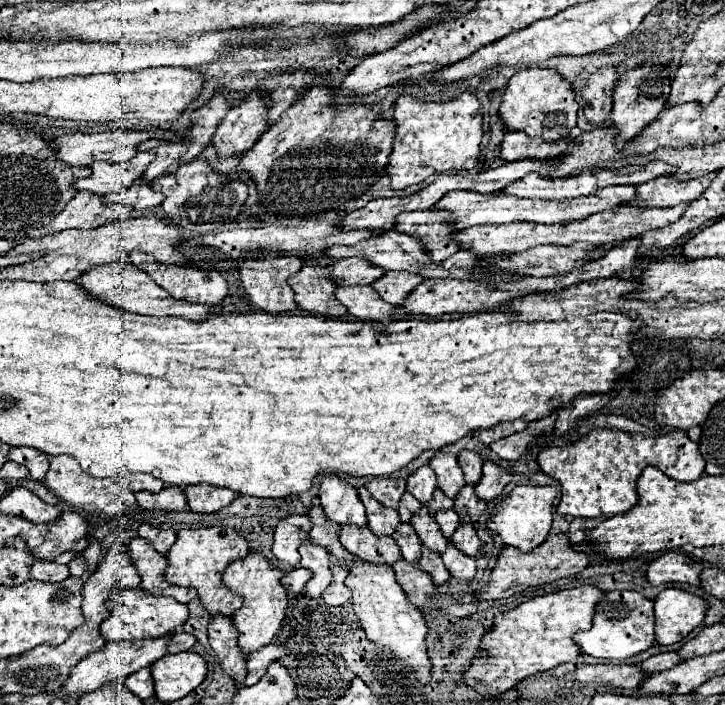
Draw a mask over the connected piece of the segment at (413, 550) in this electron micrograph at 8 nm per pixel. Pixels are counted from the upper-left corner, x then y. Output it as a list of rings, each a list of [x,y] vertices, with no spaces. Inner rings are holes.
[[[399,523],[393,539],[397,541],[401,549],[401,555],[406,561],[419,561],[422,543],[409,523]]]

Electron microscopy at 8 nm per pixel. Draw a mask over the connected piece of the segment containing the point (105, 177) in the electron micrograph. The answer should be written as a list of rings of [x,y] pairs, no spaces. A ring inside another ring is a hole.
[[[139,151],[133,159],[125,163],[97,161],[91,165],[91,175],[87,179],[79,179],[75,183],[75,189],[87,189],[97,195],[125,191],[139,175],[143,175],[143,171],[153,159],[153,151]]]

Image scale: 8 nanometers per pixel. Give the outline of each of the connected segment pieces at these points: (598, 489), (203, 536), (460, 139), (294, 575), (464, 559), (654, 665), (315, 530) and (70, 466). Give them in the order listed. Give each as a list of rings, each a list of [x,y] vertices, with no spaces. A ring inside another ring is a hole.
[[[593,429],[563,449],[541,449],[537,463],[543,473],[561,483],[561,503],[557,511],[571,517],[609,517],[629,511],[637,503],[637,477],[649,465],[659,467],[663,473],[667,473],[667,477],[679,482],[697,481],[705,471],[705,461],[697,443],[693,443],[687,433],[679,429],[667,435],[651,437],[617,429]]]
[[[199,527],[199,529],[181,529],[177,539],[167,555],[165,579],[173,585],[191,585],[197,589],[203,607],[215,615],[225,613],[233,615],[241,607],[241,597],[233,595],[223,585],[223,571],[229,563],[243,559],[249,553],[247,541],[231,527]]]
[[[465,91],[457,99],[449,99],[445,103],[431,103],[411,95],[401,95],[395,103],[393,119],[397,123],[397,131],[387,167],[393,189],[405,189],[421,183],[435,173],[449,169],[473,169],[477,165],[483,137],[483,109],[473,93]]]
[[[293,569],[289,573],[285,573],[285,577],[281,579],[283,587],[289,591],[289,593],[301,593],[307,585],[307,581],[313,577],[313,573],[309,569]]]
[[[447,539],[447,551],[441,557],[451,575],[459,581],[471,581],[475,577],[475,559],[469,555],[461,555],[461,551],[453,547],[451,539]]]
[[[667,651],[667,653],[659,653],[659,655],[655,655],[655,657],[649,657],[647,661],[641,663],[641,667],[643,667],[645,671],[659,673],[659,671],[663,671],[663,669],[675,667],[679,661],[683,661],[683,659],[677,655],[677,651]]]
[[[315,505],[315,507],[309,511],[309,517],[311,517],[311,521],[313,521],[313,527],[311,527],[309,537],[311,537],[315,543],[323,545],[323,547],[325,547],[333,557],[337,557],[339,561],[349,563],[349,561],[353,559],[353,555],[349,555],[349,551],[345,551],[345,549],[341,547],[341,543],[339,543],[339,529],[341,529],[341,527],[339,527],[337,523],[325,519],[325,513],[321,511],[319,505]]]
[[[69,455],[51,457],[51,467],[45,475],[45,485],[49,487],[51,493],[61,497],[61,501],[65,501],[73,511],[79,511],[79,513],[85,513],[85,515],[99,515],[99,517],[105,517],[105,519],[111,519],[111,517],[119,515],[123,511],[135,509],[137,507],[137,501],[135,501],[137,491],[159,493],[165,487],[163,481],[159,481],[151,475],[145,475],[145,473],[121,473],[121,475],[115,475],[115,477],[93,479]]]

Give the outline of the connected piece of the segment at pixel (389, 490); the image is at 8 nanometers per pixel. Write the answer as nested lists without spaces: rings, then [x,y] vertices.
[[[381,477],[381,479],[373,479],[367,481],[365,487],[369,489],[369,493],[383,505],[387,507],[397,507],[399,499],[405,493],[405,479],[391,479],[391,477]]]

